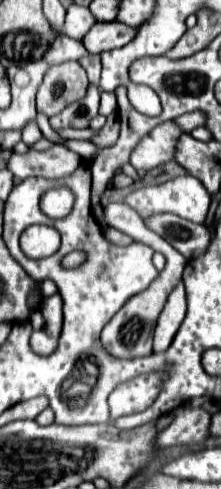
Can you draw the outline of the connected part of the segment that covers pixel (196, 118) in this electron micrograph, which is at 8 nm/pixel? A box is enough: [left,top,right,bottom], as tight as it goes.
[174,112,204,132]

